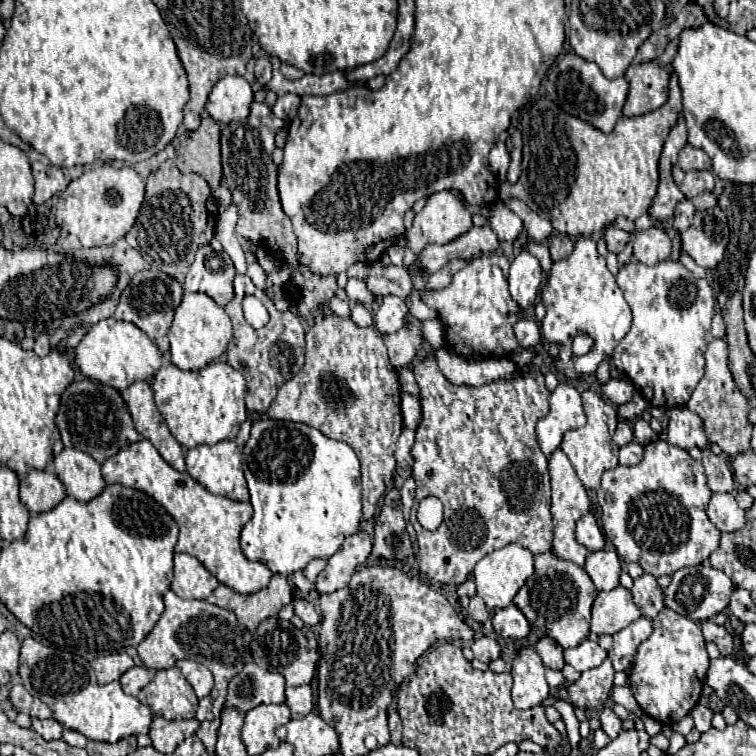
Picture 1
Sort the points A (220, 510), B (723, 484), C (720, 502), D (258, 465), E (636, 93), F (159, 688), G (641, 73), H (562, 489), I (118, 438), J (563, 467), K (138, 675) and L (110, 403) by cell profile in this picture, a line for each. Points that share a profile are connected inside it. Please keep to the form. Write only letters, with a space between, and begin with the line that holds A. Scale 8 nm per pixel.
A
B
C
D
E G
F
H J
I L
K

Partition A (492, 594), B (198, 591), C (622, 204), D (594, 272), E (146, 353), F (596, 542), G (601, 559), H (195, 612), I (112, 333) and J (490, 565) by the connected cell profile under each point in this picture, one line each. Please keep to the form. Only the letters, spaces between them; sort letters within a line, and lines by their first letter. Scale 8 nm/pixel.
A J
B
C
D
E I
F
G
H

